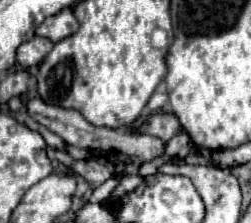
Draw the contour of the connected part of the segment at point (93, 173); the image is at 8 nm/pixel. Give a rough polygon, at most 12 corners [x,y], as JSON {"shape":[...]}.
{"shape":[[47,146],[47,155],[96,187],[113,176],[93,159],[75,160]]}

